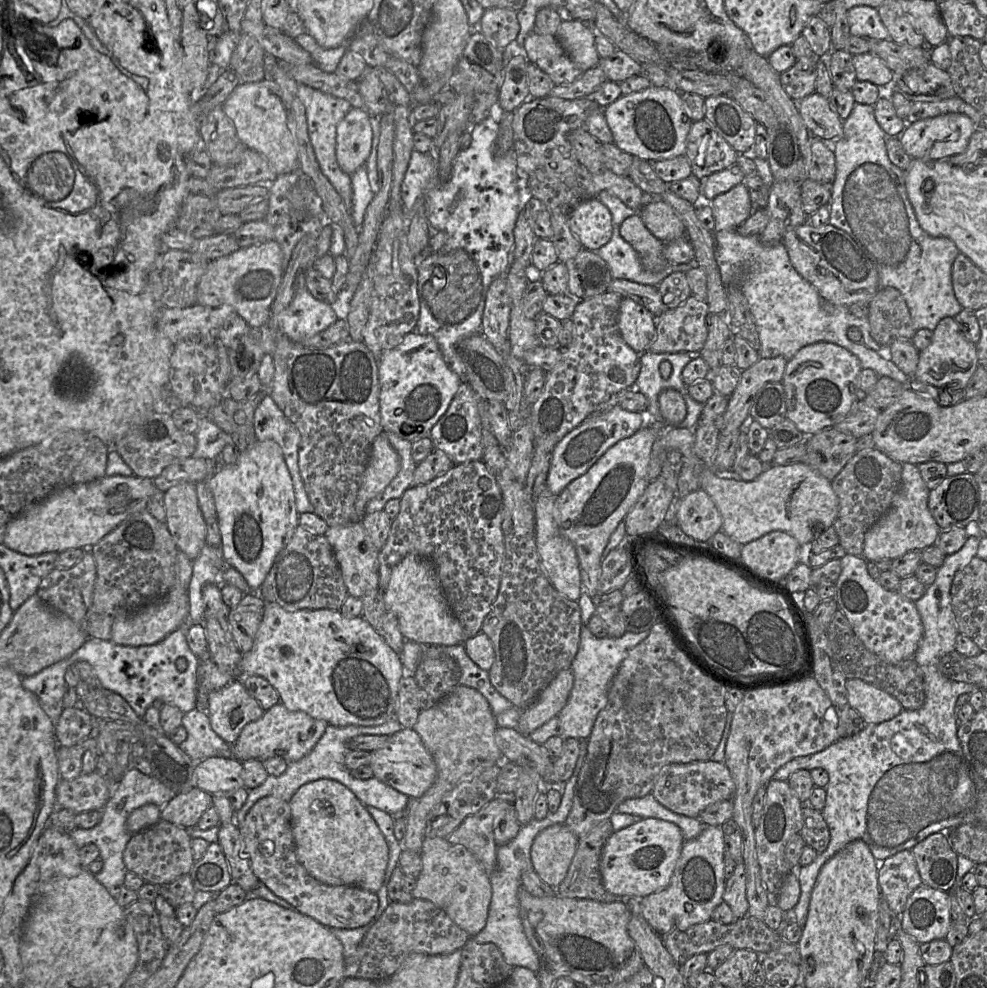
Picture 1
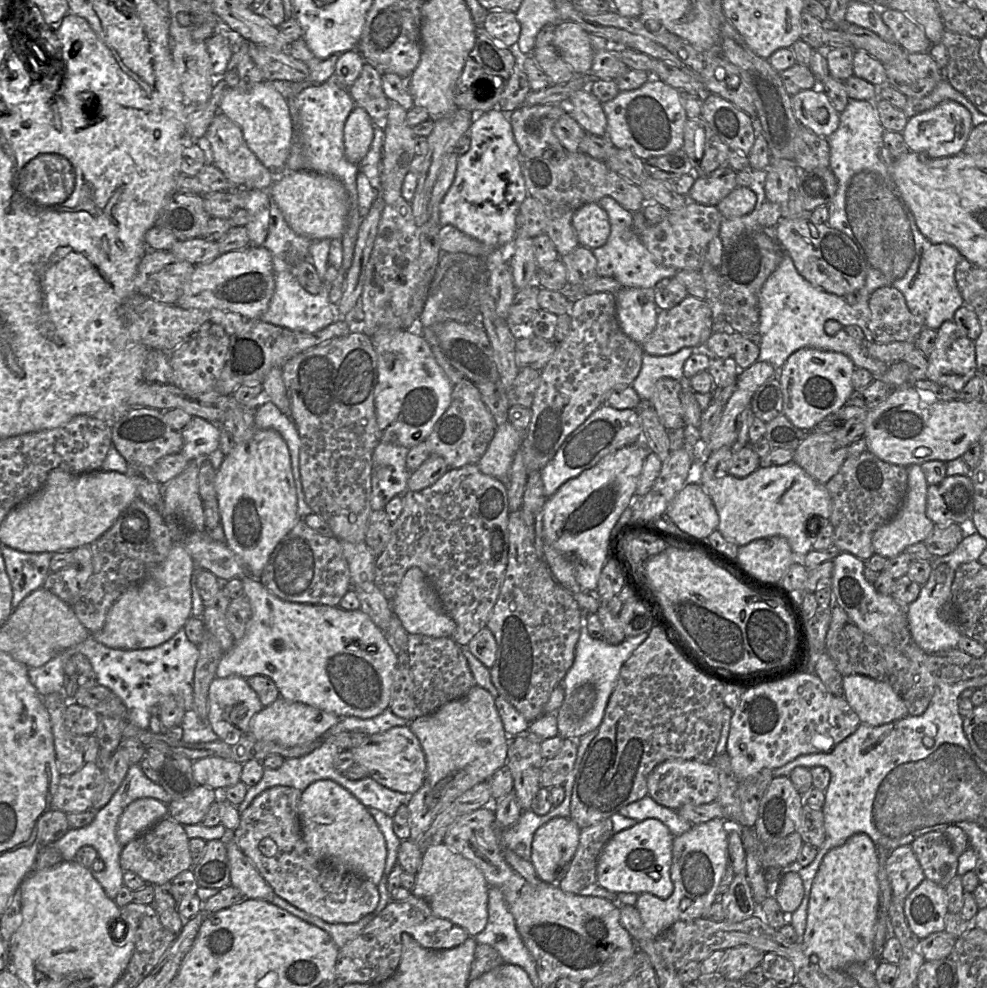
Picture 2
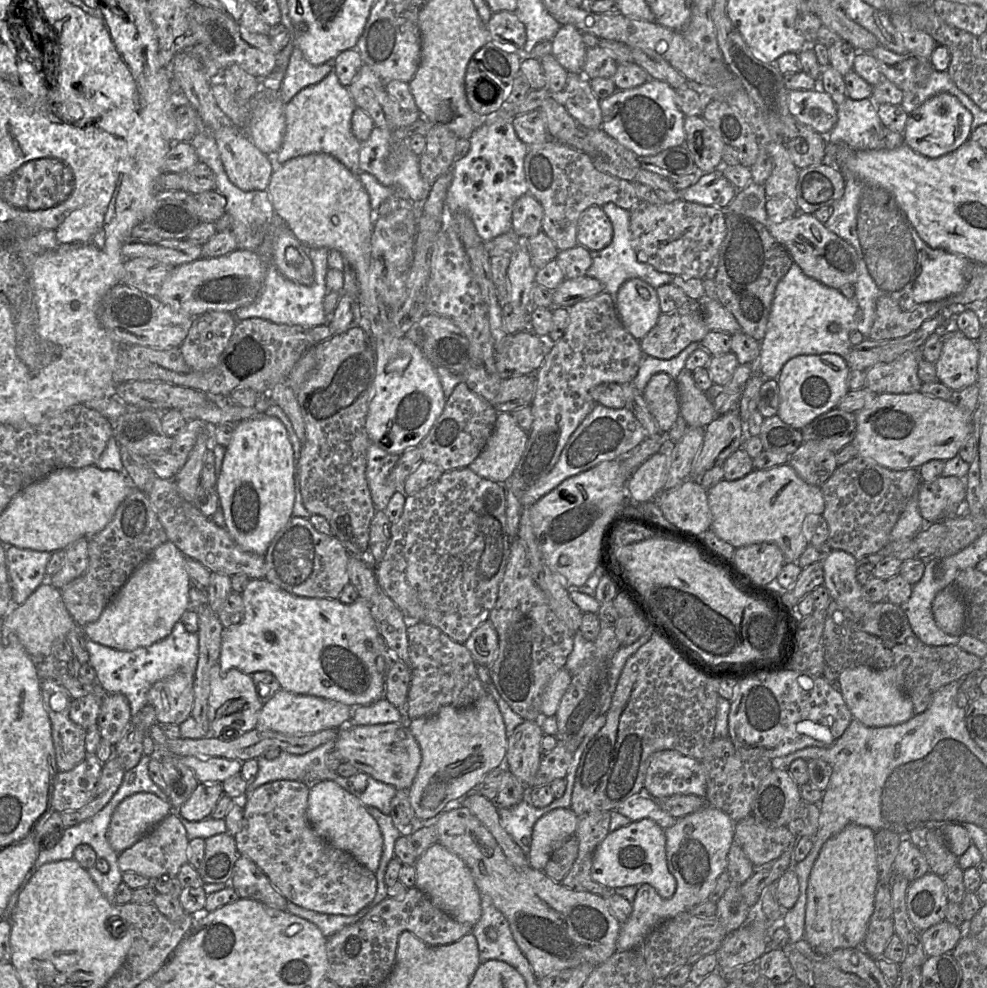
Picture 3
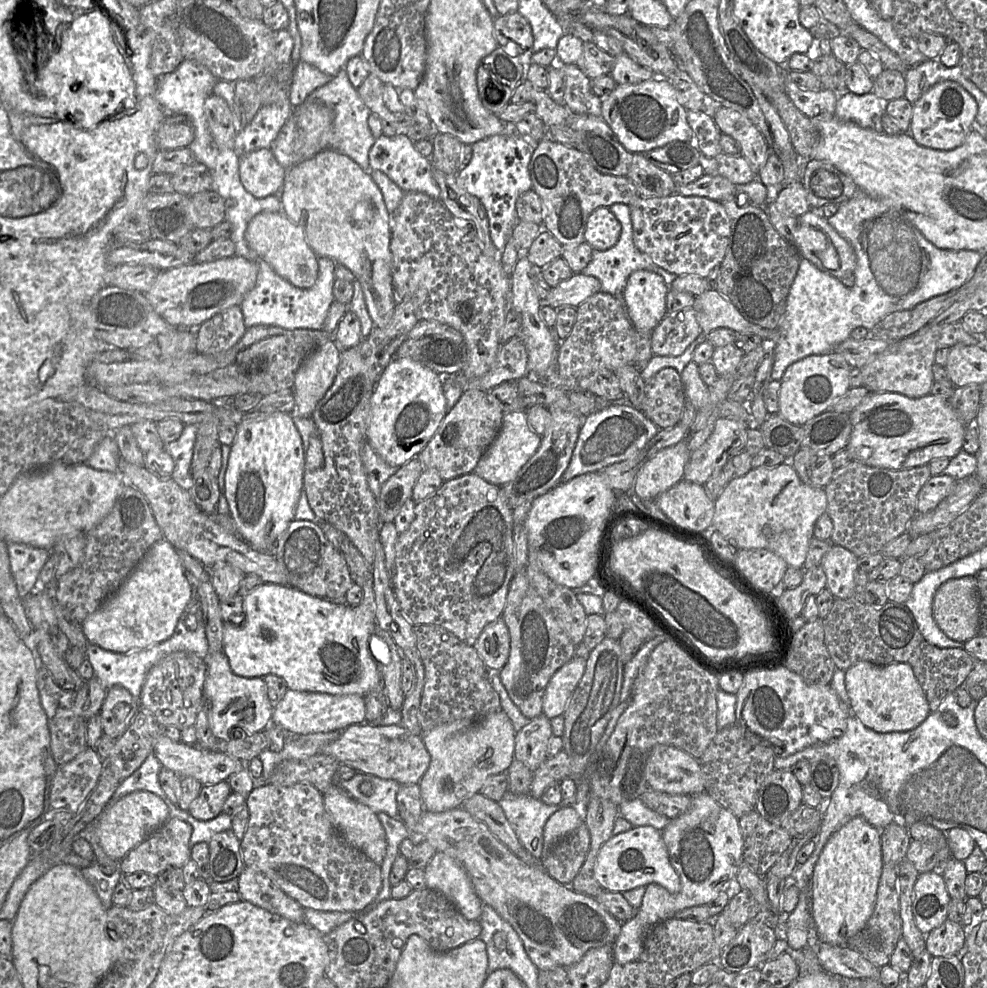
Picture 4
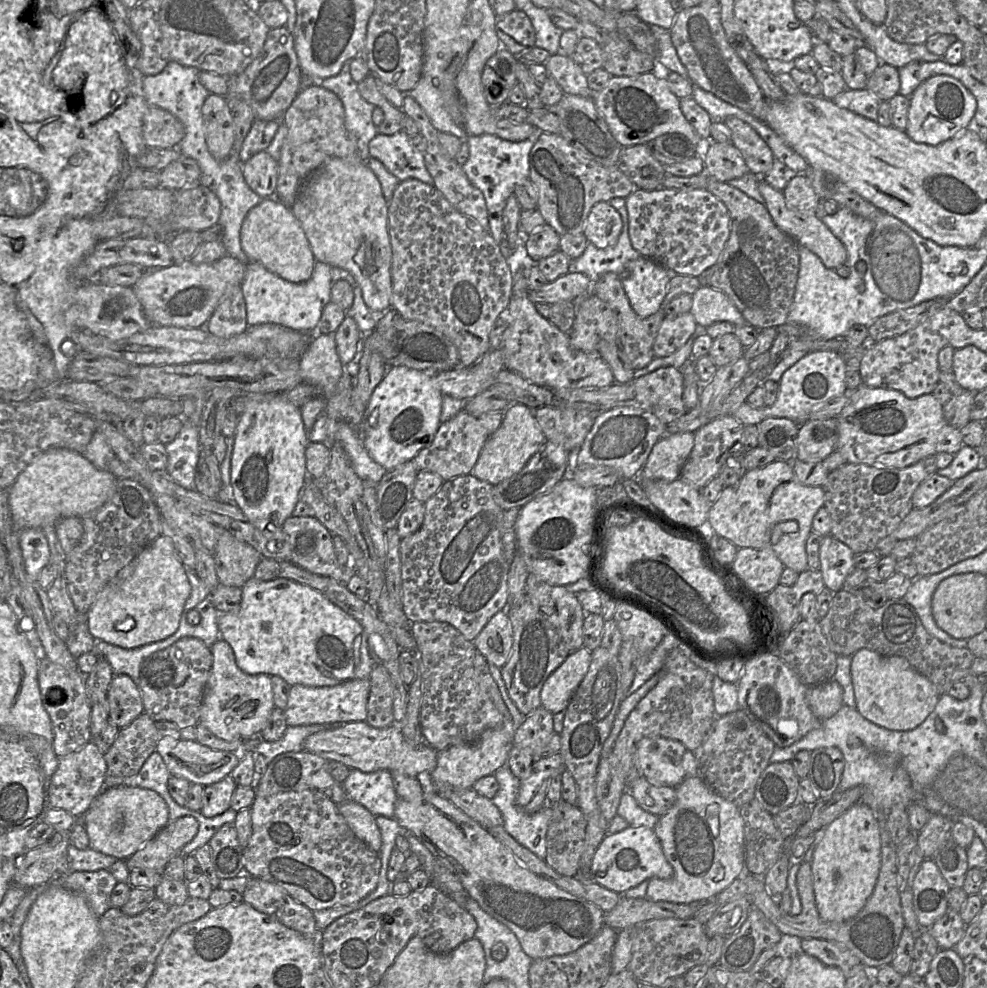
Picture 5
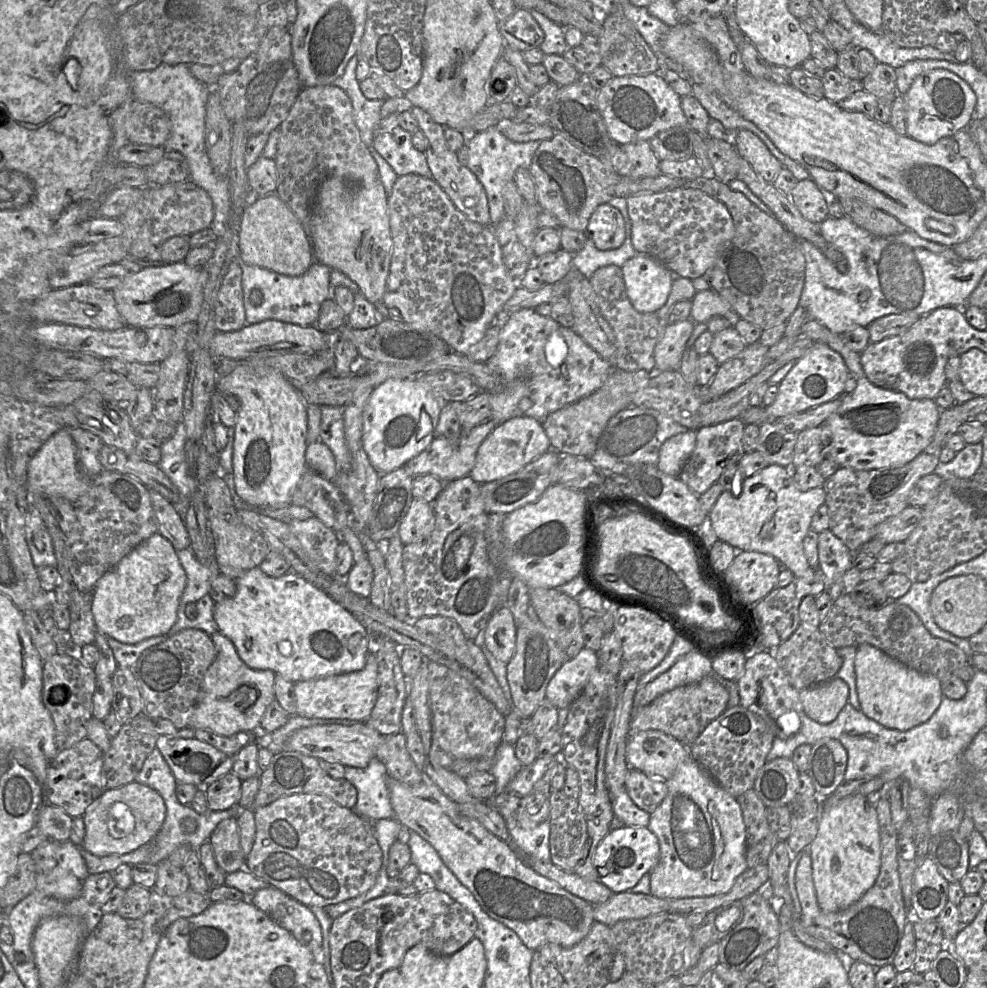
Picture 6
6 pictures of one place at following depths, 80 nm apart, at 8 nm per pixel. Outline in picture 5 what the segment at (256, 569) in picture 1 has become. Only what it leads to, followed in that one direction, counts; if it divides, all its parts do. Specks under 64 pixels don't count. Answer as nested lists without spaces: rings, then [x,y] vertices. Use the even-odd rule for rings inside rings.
[[[247,393],[245,410],[239,417],[234,436],[230,485],[235,504],[258,529],[266,528],[269,523],[282,527],[286,519],[292,516],[308,475],[305,459],[308,431],[300,407],[292,404],[283,393]]]

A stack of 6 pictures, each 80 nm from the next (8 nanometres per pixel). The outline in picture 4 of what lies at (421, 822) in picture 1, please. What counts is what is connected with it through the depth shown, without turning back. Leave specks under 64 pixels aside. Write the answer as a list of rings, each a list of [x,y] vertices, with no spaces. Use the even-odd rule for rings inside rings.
[[[500,709],[480,720],[470,724],[468,722],[454,722],[434,727],[421,734],[431,761],[429,768],[422,776],[419,784],[424,810],[434,813],[461,808],[462,803],[478,793],[489,776],[508,771],[514,758],[515,730],[506,712]]]

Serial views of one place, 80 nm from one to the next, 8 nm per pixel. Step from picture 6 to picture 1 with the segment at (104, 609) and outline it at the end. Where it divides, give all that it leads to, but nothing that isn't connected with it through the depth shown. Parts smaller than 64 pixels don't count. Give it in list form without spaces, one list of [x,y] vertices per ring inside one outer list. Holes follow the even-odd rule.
[[[177,550],[175,565],[176,565],[176,575],[174,584],[164,596],[155,601],[152,601],[151,603],[139,608],[134,612],[121,613],[115,617],[111,630],[110,640],[112,642],[124,646],[151,645],[162,641],[167,635],[169,635],[171,632],[173,632],[178,628],[184,628],[186,632],[188,625],[191,623],[190,621],[188,621],[188,613],[189,613],[188,589],[193,572],[193,561],[190,560],[184,552]]]

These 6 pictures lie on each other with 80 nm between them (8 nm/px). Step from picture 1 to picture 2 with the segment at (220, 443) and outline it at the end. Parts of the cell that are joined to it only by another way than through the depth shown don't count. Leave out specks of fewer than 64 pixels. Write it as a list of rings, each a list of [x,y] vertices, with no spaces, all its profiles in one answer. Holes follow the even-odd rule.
[[[193,417],[181,431],[183,447],[179,452],[188,461],[202,462],[219,448],[221,429],[217,424],[200,417]]]

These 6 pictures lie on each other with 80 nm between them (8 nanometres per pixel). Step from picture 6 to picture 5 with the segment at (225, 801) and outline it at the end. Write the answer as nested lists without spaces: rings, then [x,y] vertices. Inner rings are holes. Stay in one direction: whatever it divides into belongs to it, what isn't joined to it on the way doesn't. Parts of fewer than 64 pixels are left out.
[[[230,774],[215,784],[204,786],[200,813],[211,818],[230,809],[231,798],[236,788],[237,785]]]

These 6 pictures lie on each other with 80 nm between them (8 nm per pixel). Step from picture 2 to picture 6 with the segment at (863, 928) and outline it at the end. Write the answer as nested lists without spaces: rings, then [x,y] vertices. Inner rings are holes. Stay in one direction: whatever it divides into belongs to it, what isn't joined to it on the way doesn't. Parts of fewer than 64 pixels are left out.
[[[865,795],[848,796],[828,811],[823,811],[817,834],[811,843],[810,856],[817,902],[824,912],[837,912],[850,907],[873,886],[880,870],[881,836],[876,809]]]

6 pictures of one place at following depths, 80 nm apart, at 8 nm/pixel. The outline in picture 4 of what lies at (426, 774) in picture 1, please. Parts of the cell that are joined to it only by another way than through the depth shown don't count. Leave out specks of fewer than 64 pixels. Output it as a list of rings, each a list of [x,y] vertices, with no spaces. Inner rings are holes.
[[[352,724],[339,739],[326,745],[322,753],[334,757],[341,765],[352,767],[356,772],[395,780],[401,785],[418,784],[431,761],[421,736],[411,734],[400,724]]]

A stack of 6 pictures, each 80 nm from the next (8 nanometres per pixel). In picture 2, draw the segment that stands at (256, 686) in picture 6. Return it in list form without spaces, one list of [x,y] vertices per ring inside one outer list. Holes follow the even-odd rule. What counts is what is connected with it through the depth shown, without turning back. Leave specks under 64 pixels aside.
[[[238,675],[226,678],[215,677],[208,691],[208,717],[211,728],[220,740],[235,744],[248,732],[249,722],[263,708],[257,693],[249,686],[247,679]]]

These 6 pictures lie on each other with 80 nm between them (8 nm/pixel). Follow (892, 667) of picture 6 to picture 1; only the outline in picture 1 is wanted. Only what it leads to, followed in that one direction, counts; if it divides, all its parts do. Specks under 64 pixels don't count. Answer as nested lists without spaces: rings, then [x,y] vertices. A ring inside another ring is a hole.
[[[847,679],[845,686],[848,704],[861,715],[866,724],[879,724],[891,720],[904,710],[896,698],[861,679]]]

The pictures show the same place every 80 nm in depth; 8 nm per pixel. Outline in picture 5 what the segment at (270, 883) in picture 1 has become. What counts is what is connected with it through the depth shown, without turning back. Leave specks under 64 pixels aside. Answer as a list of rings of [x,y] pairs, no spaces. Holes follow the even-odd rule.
[[[307,789],[303,791],[279,793],[268,797],[256,796],[252,806],[250,807],[250,811],[252,835],[247,847],[243,850],[244,874],[281,886],[292,898],[302,903],[312,911],[350,905],[365,898],[376,889],[382,865],[380,853],[371,850],[364,842],[356,837],[343,816],[338,811],[337,804],[329,799],[323,792],[315,789]]]

